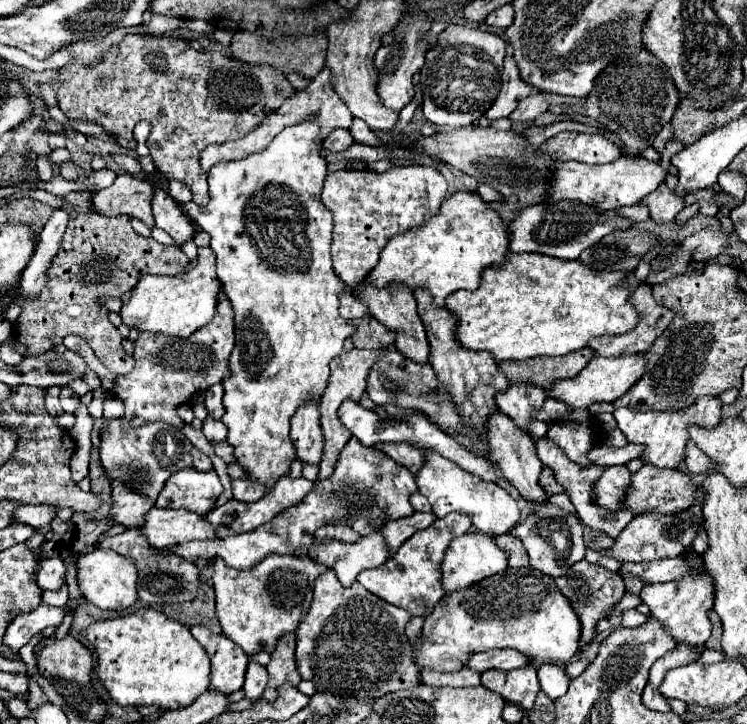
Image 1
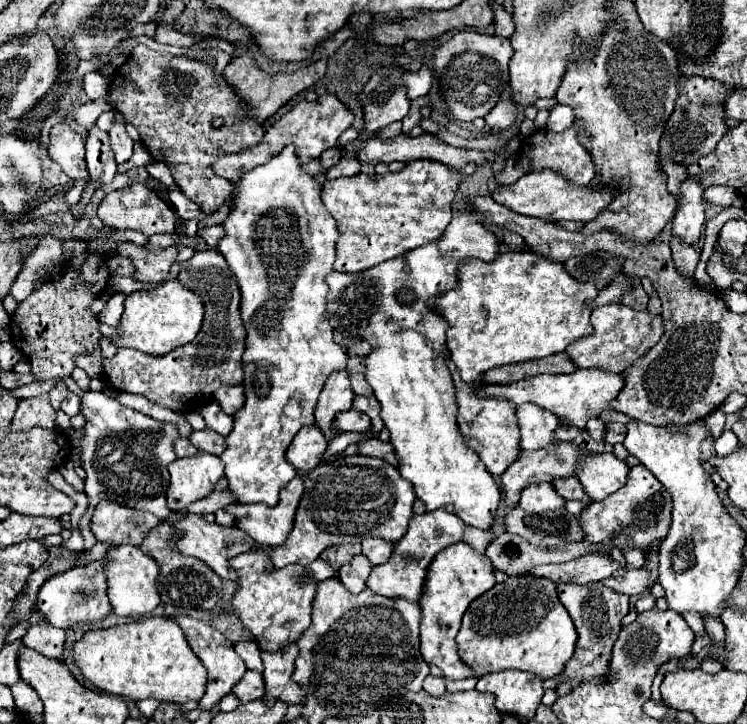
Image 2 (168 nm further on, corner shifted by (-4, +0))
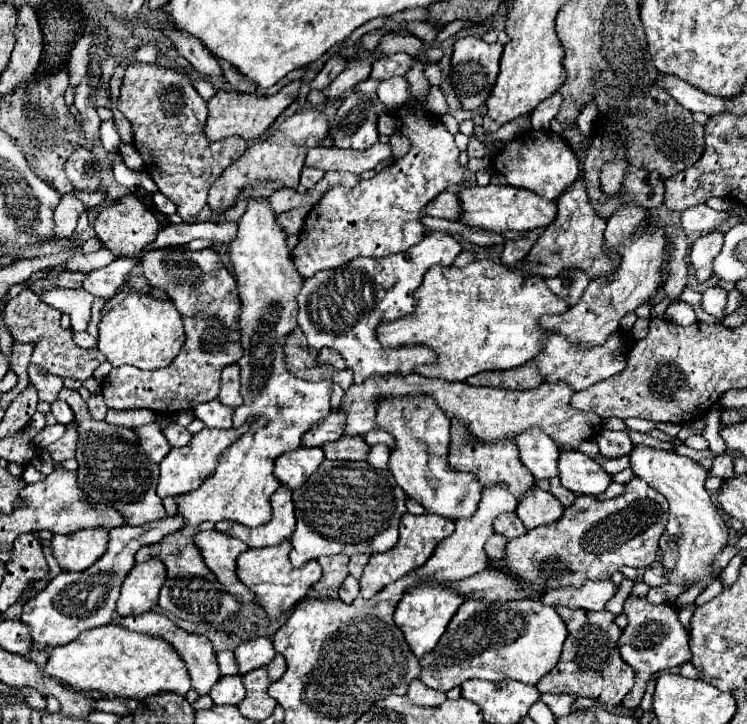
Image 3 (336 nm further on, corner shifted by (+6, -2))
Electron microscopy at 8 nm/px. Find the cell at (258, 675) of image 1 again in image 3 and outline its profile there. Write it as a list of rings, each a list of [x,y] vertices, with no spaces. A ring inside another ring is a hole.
[[[223,676],[209,692],[215,704],[239,704],[245,698],[245,686],[239,676]]]

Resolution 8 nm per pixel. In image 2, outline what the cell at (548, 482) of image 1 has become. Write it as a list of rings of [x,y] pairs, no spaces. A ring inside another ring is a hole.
[[[575,476],[571,478],[559,478],[559,480],[553,480],[553,486],[557,490],[559,496],[563,496],[565,500],[583,500],[585,504],[589,504],[589,496],[583,492],[583,486],[575,480]]]

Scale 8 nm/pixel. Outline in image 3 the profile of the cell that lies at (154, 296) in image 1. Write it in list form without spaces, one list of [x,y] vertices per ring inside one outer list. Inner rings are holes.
[[[129,292],[121,304],[111,308],[103,316],[103,320],[99,324],[97,340],[99,340],[97,348],[105,354],[105,358],[113,366],[131,364],[141,370],[157,370],[157,368],[165,368],[181,352],[181,346],[185,344],[185,328],[183,328],[183,318],[181,318],[179,310],[173,306],[173,302],[169,298],[155,298],[149,292]]]

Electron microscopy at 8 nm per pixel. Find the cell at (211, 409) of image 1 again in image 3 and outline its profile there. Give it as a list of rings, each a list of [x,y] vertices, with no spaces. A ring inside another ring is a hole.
[[[229,364],[223,370],[221,378],[221,392],[219,392],[219,402],[229,408],[241,406],[241,394],[239,394],[239,366]]]

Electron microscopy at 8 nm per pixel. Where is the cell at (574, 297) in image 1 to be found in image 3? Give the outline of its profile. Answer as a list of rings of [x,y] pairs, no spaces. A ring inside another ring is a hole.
[[[477,260],[465,268],[457,266],[433,266],[427,270],[423,284],[415,292],[415,310],[395,322],[381,324],[377,336],[383,346],[403,346],[403,344],[427,344],[431,346],[439,360],[435,366],[421,366],[417,374],[427,378],[441,378],[447,382],[465,382],[469,376],[487,370],[509,370],[533,360],[545,338],[551,336],[549,330],[539,326],[543,314],[559,314],[569,308],[563,298],[557,298],[545,284],[543,278],[525,278],[521,270],[513,270],[493,260]]]

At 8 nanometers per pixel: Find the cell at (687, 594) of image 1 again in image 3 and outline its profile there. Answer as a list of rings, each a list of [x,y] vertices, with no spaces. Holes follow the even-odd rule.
[[[635,444],[629,452],[629,458],[635,476],[643,478],[669,502],[669,522],[659,542],[661,568],[665,570],[669,584],[689,588],[707,578],[713,578],[713,574],[717,572],[715,556],[719,556],[729,544],[729,528],[721,516],[721,510],[711,502],[709,492],[705,490],[707,470],[689,456],[643,444]]]

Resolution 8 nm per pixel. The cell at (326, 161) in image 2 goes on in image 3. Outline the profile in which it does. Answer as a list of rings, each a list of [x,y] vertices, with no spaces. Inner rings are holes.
[[[309,166],[309,168],[303,168],[303,172],[301,172],[301,184],[309,190],[309,188],[313,188],[321,178],[323,178],[323,170],[317,170],[315,166]]]

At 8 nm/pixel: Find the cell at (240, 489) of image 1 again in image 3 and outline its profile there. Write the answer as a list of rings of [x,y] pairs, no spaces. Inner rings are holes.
[[[181,514],[165,516],[163,520],[153,520],[145,526],[119,526],[117,530],[109,532],[105,558],[99,558],[91,568],[83,572],[61,572],[59,576],[55,576],[37,596],[29,598],[23,606],[21,622],[25,622],[31,628],[33,650],[67,644],[85,630],[109,624],[113,620],[121,582],[135,564],[135,552],[145,544],[161,542],[161,538],[177,532],[183,526],[185,522]]]

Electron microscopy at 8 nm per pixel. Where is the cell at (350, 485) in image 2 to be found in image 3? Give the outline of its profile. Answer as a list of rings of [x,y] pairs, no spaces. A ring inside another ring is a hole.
[[[323,460],[305,486],[293,490],[297,528],[291,534],[289,560],[295,568],[329,554],[377,554],[397,544],[399,518],[407,512],[405,492],[393,482],[389,470],[371,468],[367,462]]]

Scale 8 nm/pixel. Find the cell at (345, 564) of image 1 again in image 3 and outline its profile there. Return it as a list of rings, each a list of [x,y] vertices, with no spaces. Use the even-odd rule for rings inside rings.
[[[351,574],[345,578],[345,582],[341,584],[341,590],[339,590],[339,598],[347,604],[351,604],[359,594],[359,580],[353,578]]]

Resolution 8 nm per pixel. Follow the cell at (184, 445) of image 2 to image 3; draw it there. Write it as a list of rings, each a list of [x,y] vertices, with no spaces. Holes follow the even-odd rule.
[[[157,422],[145,424],[145,426],[139,426],[135,430],[137,430],[137,436],[139,436],[141,446],[145,448],[145,452],[151,456],[153,462],[159,464],[171,450],[167,438],[163,438],[163,432],[159,430],[159,424]]]

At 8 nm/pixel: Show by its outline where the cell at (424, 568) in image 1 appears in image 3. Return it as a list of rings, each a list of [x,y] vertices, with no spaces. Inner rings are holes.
[[[403,514],[401,516],[401,524],[399,524],[399,542],[389,550],[389,552],[381,552],[381,554],[373,554],[369,558],[369,564],[363,570],[361,576],[361,596],[373,598],[377,592],[381,592],[387,584],[397,582],[401,578],[405,578],[409,572],[421,568],[433,554],[435,546],[447,538],[451,532],[455,530],[453,520],[437,516],[437,514],[421,514],[421,516],[413,516],[413,514]]]

